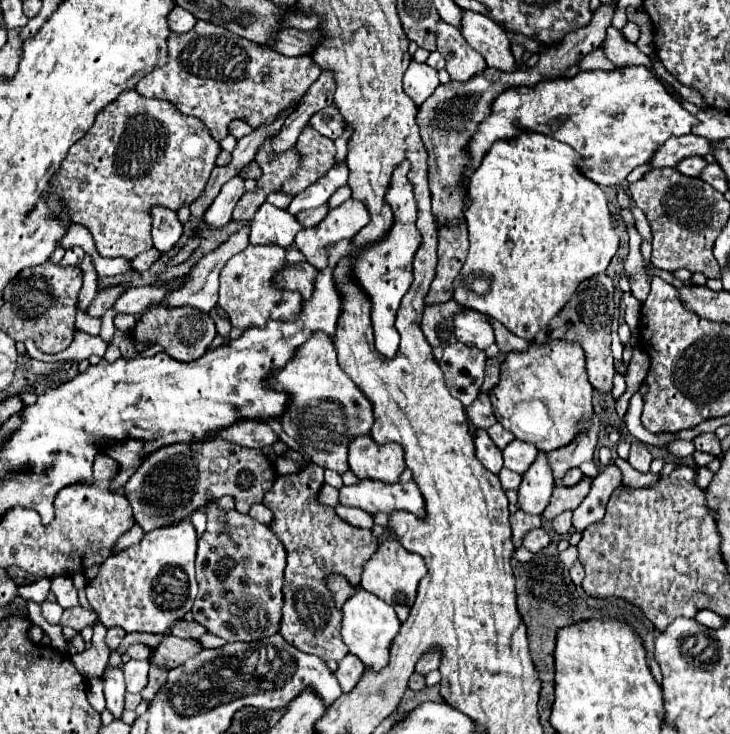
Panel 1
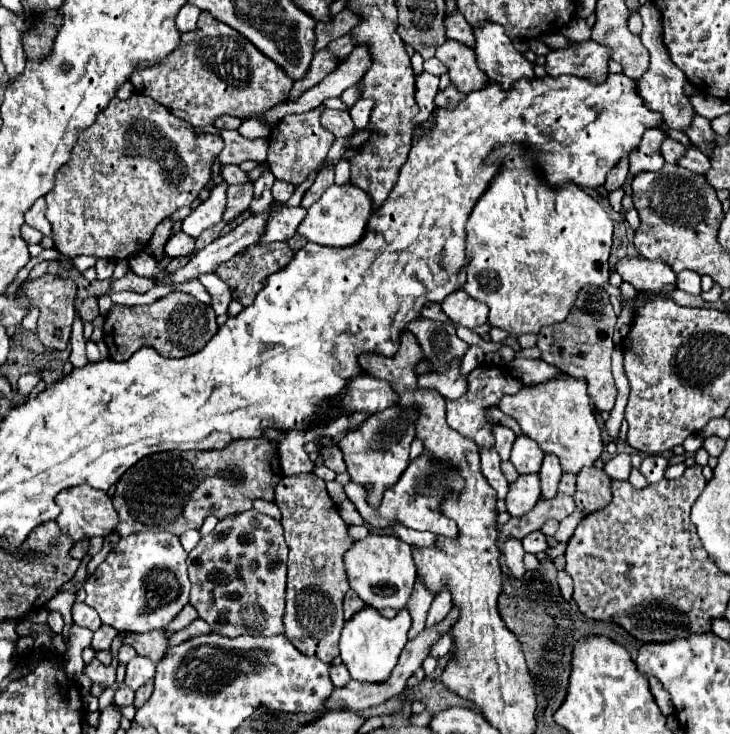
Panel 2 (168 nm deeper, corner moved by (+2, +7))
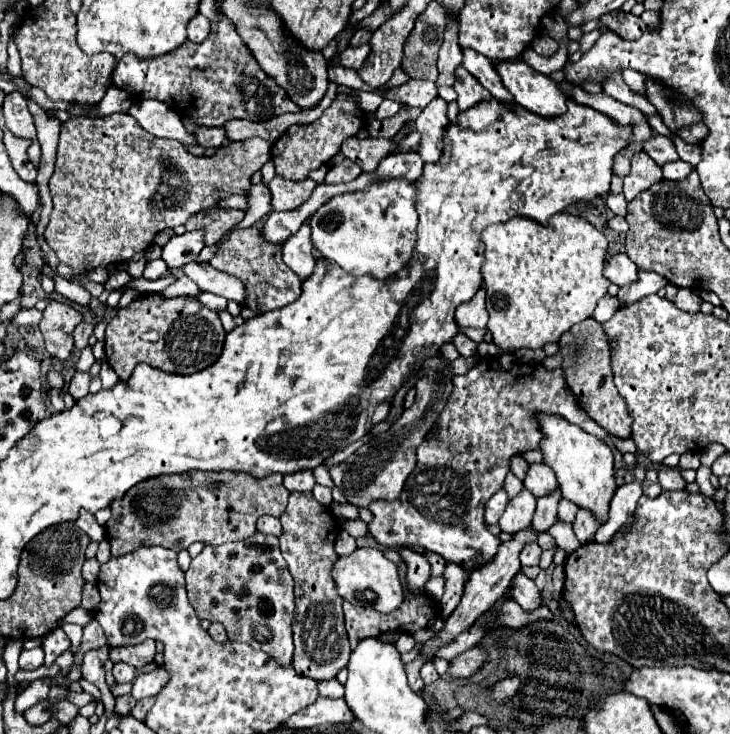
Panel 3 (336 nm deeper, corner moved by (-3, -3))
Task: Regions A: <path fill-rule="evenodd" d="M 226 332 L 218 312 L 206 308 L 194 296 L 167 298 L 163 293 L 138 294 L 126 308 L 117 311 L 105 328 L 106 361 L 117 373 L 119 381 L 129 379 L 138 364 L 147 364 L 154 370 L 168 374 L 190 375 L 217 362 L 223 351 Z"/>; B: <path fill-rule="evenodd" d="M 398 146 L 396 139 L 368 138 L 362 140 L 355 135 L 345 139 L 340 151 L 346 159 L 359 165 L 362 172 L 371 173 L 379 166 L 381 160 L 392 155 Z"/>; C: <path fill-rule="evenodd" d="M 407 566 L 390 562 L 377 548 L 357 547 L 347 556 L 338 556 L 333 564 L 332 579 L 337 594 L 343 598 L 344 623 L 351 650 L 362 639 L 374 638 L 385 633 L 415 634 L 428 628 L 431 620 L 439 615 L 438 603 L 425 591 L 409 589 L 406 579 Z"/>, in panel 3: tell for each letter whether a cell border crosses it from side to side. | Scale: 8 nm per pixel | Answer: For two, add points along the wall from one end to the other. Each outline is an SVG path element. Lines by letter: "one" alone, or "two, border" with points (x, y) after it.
A: one
B: one
C: two, border (396, 563), (403, 600), (395, 609), (382, 612), (372, 607), (362, 607), (344, 601)

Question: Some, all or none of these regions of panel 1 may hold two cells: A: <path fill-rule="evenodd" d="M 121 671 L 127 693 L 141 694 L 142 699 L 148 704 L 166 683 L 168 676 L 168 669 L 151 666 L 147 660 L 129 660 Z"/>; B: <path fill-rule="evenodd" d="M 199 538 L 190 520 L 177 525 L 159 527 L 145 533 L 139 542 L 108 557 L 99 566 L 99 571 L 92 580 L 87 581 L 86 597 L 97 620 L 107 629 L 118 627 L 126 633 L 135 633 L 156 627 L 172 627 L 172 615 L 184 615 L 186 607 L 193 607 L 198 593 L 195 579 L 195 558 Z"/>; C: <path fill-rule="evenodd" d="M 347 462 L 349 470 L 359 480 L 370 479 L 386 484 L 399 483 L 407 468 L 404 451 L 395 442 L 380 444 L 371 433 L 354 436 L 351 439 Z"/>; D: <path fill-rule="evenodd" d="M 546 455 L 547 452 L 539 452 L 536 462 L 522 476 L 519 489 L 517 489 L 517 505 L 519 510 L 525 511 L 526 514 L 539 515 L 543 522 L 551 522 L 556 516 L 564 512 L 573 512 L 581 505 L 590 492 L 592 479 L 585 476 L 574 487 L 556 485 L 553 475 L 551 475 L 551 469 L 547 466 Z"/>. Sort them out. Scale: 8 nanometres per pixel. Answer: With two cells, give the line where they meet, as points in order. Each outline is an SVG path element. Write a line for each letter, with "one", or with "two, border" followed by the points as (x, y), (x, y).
A: two, border (150, 665), (148, 668), (148, 679), (141, 689), (141, 693)
B: one
C: one
D: two, border (556, 485), (549, 500), (541, 515)

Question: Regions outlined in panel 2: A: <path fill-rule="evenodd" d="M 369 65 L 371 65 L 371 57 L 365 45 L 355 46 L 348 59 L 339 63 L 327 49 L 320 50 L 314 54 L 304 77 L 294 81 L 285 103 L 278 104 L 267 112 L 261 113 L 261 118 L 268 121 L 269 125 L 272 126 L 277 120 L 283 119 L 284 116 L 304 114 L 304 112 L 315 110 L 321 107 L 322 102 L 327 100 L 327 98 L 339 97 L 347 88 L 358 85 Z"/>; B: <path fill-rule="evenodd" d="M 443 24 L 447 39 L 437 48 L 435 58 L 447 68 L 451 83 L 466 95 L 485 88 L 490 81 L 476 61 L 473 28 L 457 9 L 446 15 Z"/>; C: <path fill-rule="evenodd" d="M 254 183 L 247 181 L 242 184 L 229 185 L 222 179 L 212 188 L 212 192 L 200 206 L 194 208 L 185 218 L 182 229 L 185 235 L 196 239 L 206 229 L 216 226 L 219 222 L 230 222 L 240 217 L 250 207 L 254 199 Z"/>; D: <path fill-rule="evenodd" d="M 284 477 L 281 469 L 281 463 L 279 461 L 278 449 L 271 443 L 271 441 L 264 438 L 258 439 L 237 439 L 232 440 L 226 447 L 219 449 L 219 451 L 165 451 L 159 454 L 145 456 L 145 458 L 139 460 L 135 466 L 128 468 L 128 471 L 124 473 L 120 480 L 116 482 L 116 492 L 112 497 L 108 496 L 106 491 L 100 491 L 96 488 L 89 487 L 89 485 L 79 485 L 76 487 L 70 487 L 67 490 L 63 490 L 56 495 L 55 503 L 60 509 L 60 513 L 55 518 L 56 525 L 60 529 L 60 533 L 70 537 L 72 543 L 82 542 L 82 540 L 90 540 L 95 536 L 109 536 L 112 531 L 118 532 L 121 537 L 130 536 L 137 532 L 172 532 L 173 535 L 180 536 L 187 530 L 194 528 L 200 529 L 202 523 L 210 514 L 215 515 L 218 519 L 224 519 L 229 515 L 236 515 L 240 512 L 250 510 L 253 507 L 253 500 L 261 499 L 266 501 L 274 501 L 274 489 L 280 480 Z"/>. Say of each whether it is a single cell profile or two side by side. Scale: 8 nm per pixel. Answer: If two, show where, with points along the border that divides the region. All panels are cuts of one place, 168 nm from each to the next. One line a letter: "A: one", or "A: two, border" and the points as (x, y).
A: two, border (339, 64), (319, 82), (295, 99), (285, 102)
B: two, border (447, 38), (455, 39), (472, 48)
C: two, border (229, 185), (226, 190), (223, 218)
D: two, border (113, 498), (112, 502), (118, 514), (115, 530)

